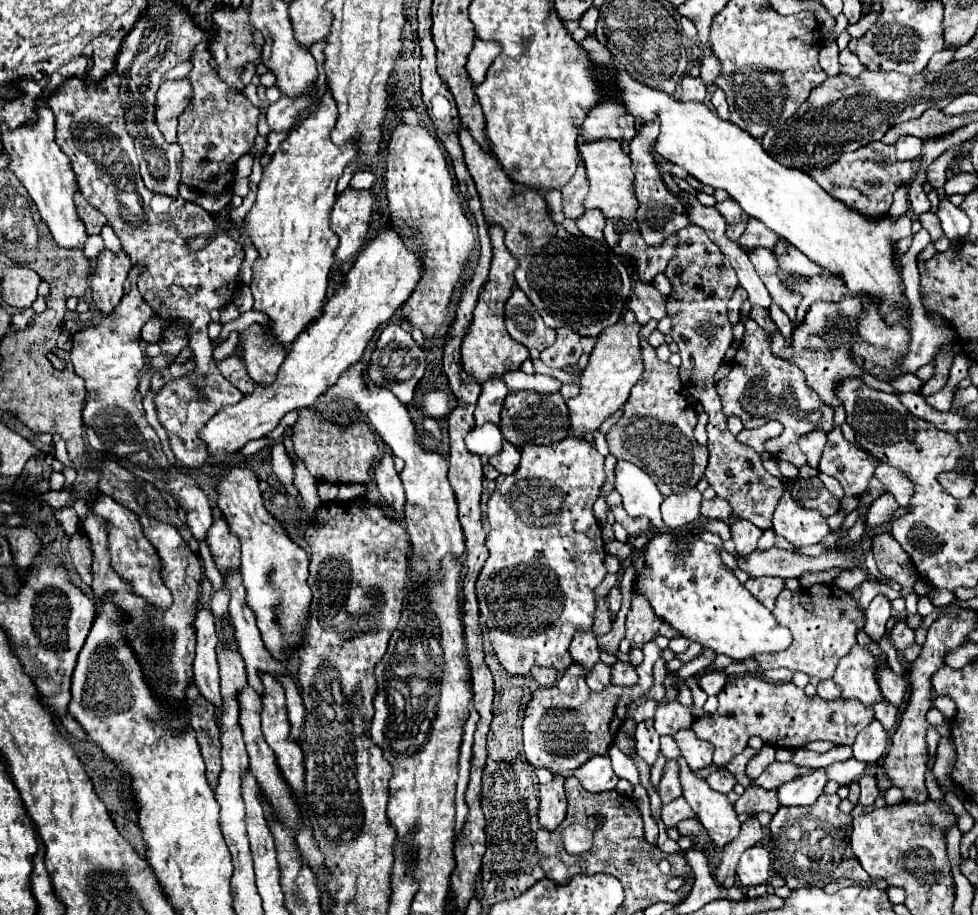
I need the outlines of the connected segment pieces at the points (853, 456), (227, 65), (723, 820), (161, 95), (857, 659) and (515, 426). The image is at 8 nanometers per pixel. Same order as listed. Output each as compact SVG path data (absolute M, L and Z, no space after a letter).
M834 428L828 434L828 444L822 452L820 472L834 476L844 486L846 496L860 498L878 464L882 464L882 460L870 456L870 452L860 448L856 442L848 442L842 430Z
M248 10L214 12L214 24L218 24L218 40L210 44L210 52L218 64L218 78L230 90L242 92L244 84L240 80L240 68L260 56L252 44L254 28L250 28Z
M680 756L677 762L680 766L680 782L686 802L696 812L710 840L718 848L722 848L740 832L740 822L734 806L728 802L724 794L714 792L704 780L696 778L683 756Z
M188 78L164 80L156 94L156 120L166 140L176 140L178 116L190 106L192 84Z
M854 644L850 652L838 662L834 672L834 682L842 688L842 698L858 698L866 706L872 706L876 700L884 700L878 682L876 682L876 658L866 652L860 644Z
M510 392L502 410L500 430L504 438L522 448L524 444L552 444L570 436L570 414L560 392L550 396L534 396L534 392Z

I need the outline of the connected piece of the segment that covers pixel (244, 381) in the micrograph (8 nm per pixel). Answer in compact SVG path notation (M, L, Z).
M230 356L222 362L218 362L218 368L220 368L220 374L232 382L240 392L244 394L250 394L254 390L254 382L250 380L248 372L246 372L246 366L236 358L236 356Z

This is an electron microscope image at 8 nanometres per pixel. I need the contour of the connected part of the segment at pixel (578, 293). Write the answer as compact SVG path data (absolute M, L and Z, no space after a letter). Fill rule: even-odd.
M460 128L458 138L466 168L482 200L484 218L490 226L502 226L506 230L506 248L518 260L514 272L516 284L540 312L544 324L554 330L566 326L580 336L598 336L602 328L616 324L632 294L632 278L626 262L606 244L586 236L570 236L560 224L554 224L546 212L542 194L510 184L498 158L490 156L466 128Z

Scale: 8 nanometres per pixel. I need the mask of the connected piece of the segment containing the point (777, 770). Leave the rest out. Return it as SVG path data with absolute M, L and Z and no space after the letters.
M774 762L770 764L756 780L754 784L760 786L760 788L778 788L780 784L784 782L790 782L790 780L796 780L796 778L802 778L806 774L812 774L814 768L802 768L802 766L794 766L794 762Z

